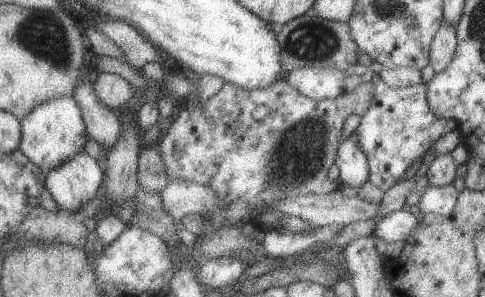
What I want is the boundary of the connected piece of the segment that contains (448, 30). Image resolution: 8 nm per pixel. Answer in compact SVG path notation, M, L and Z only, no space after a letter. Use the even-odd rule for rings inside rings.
M442 21L441 29L435 34L430 51L430 65L435 73L441 73L447 69L455 57L457 46L456 25Z

